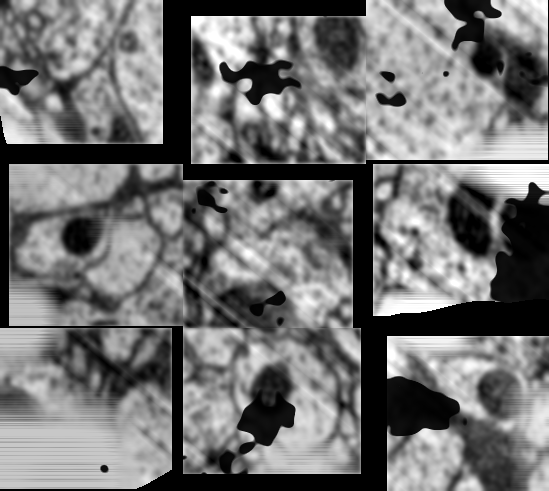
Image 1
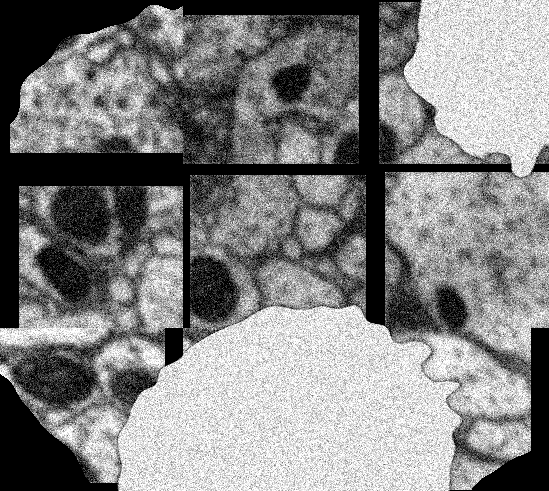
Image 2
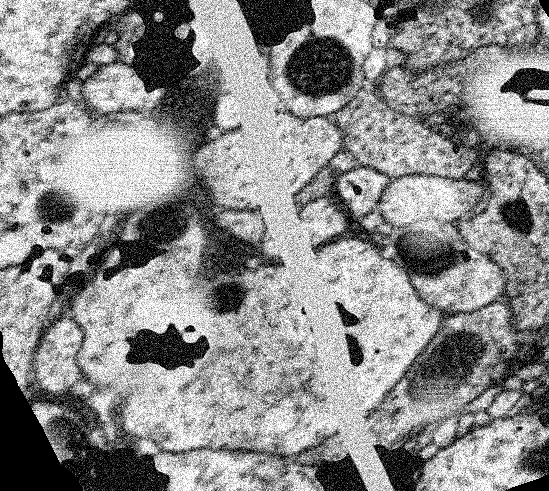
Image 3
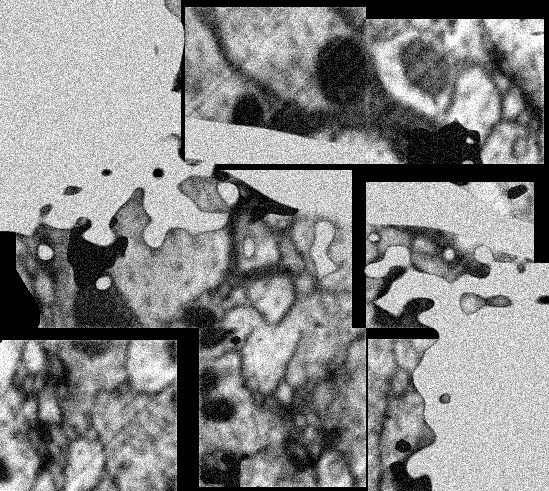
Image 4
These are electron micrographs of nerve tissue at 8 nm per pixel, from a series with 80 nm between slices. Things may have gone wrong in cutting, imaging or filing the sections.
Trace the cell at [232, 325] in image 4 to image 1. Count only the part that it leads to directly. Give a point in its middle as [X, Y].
[136, 246]

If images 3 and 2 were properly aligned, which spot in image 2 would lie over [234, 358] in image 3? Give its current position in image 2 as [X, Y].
[507, 277]

